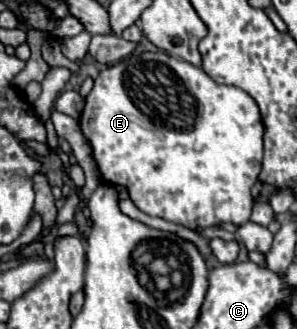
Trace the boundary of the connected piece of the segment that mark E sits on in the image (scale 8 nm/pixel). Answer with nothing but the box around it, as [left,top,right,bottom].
[79,51,263,229]

